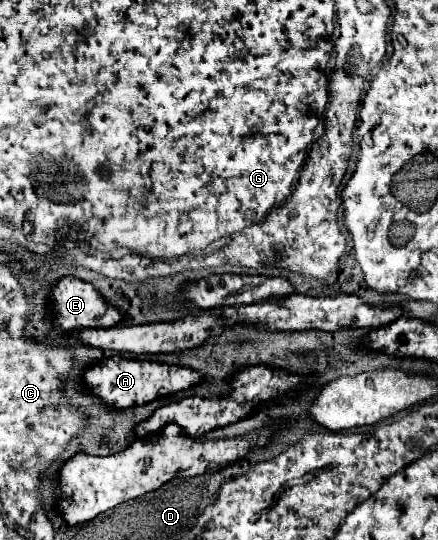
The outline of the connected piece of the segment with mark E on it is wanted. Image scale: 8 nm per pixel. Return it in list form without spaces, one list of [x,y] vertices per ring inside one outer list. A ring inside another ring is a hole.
[[[65,276],[53,288],[53,302],[55,302],[55,324],[63,330],[85,330],[85,328],[111,328],[123,320],[123,314],[109,304],[101,292],[83,280]]]

